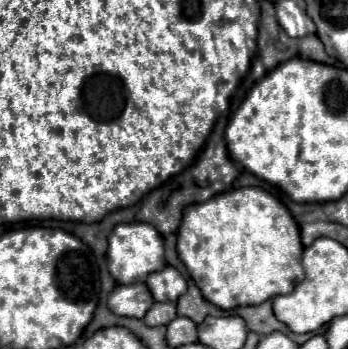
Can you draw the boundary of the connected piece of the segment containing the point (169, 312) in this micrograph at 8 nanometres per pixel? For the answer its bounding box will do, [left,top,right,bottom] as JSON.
[143,302,177,326]

